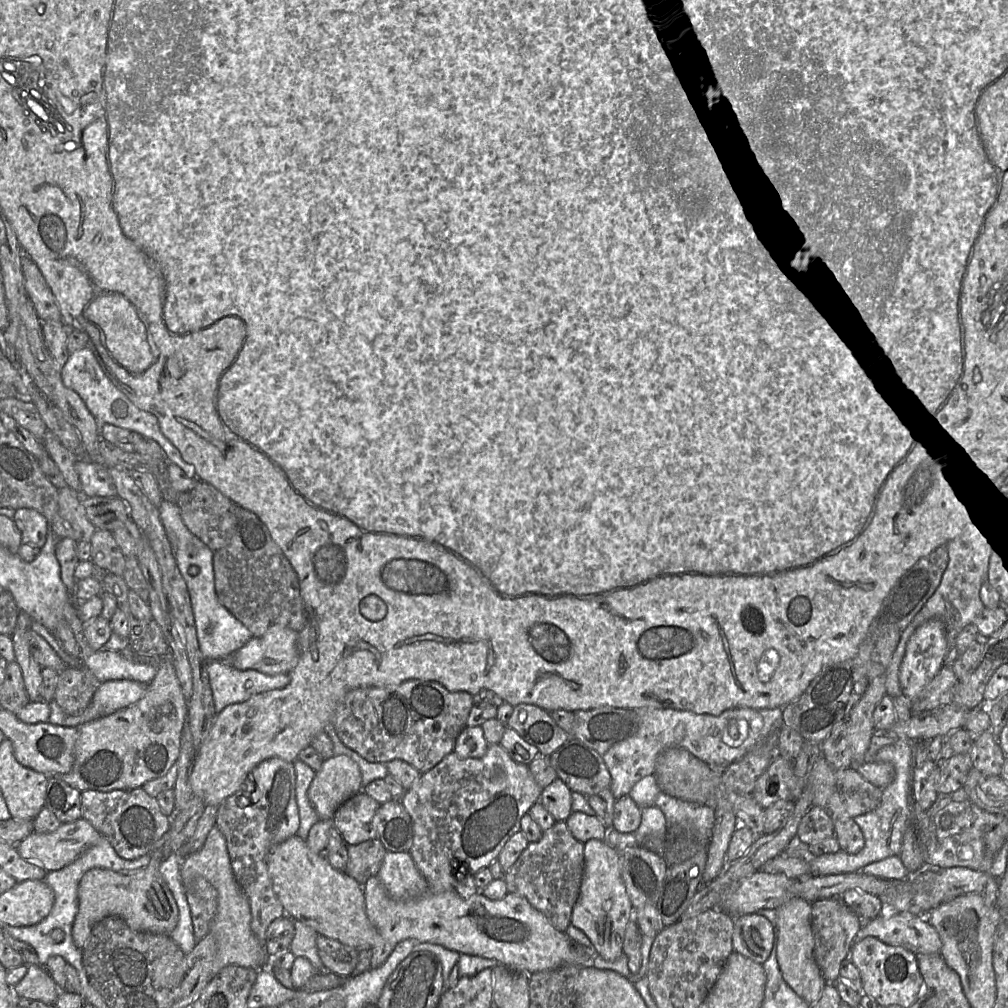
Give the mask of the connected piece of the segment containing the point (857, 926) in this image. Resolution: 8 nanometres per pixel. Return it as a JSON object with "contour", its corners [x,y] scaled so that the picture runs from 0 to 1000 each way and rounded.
{"contour":[[[832,891],[816,892],[806,897],[805,921],[808,932],[808,950],[819,974],[828,976],[834,956],[843,951],[843,943],[855,921],[856,913]]]}

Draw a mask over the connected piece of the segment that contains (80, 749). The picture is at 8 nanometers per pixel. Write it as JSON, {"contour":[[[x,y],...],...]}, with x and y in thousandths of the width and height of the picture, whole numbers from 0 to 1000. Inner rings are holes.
{"contour":[[[168,645],[168,652],[163,652],[163,654],[158,658],[157,661],[158,662],[154,673],[149,678],[146,679],[144,688],[139,694],[112,708],[102,710],[98,713],[84,717],[76,721],[77,731],[73,742],[72,760],[68,766],[59,769],[63,776],[65,776],[70,781],[77,783],[79,786],[85,784],[95,784],[100,786],[108,786],[112,784],[131,784],[135,782],[141,782],[146,775],[164,770],[166,766],[169,764],[169,762],[176,756],[179,750],[181,724],[184,718],[184,714],[186,712],[187,700],[181,687],[180,679],[177,674],[174,661],[171,655],[169,654],[169,645]]]}

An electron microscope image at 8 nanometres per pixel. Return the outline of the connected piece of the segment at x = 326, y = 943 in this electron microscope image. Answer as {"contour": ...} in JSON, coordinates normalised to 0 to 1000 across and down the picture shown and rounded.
{"contour":[[[315,928],[313,937],[321,963],[326,963],[339,969],[349,967],[355,955],[355,942],[321,928]]]}

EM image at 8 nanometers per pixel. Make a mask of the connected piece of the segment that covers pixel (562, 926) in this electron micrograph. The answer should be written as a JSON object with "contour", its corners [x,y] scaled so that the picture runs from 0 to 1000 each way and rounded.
{"contour":[[[552,814],[550,818],[539,824],[537,832],[526,835],[507,861],[500,867],[503,884],[521,890],[532,903],[539,906],[549,920],[561,926],[566,917],[567,903],[575,885],[579,864],[579,836],[571,833],[561,814]]]}

